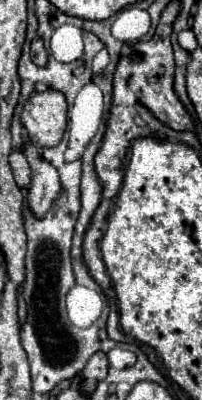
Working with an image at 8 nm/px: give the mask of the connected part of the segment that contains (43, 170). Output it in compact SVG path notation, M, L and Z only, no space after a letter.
M24 141L24 155L28 157L28 163L32 167L32 183L28 187L28 205L36 213L36 217L44 217L44 213L50 209L54 199L60 193L60 179L58 171L48 165L34 143Z

